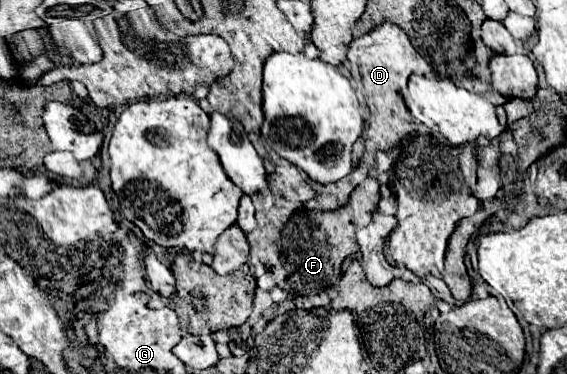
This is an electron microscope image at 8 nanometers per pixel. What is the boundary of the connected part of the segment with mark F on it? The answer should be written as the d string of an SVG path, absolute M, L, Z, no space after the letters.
M371 174L351 192L347 206L339 210L297 210L283 228L283 250L279 262L275 264L275 268L271 268L277 278L277 286L293 296L311 296L333 286L341 276L341 262L359 250L355 232L371 222L371 216L377 210L380 198L379 184Z

